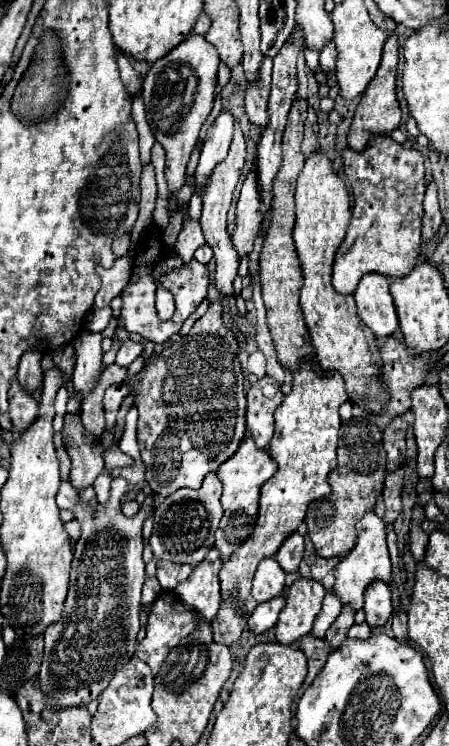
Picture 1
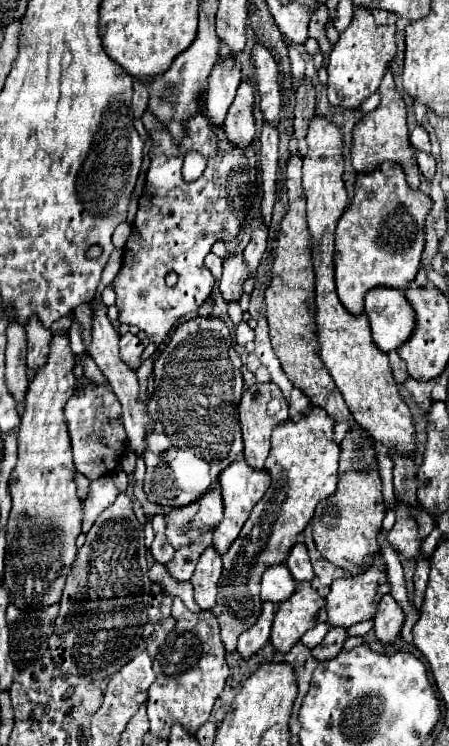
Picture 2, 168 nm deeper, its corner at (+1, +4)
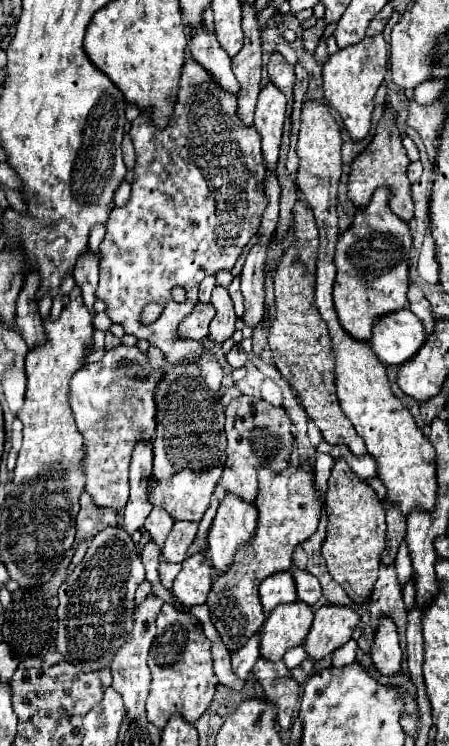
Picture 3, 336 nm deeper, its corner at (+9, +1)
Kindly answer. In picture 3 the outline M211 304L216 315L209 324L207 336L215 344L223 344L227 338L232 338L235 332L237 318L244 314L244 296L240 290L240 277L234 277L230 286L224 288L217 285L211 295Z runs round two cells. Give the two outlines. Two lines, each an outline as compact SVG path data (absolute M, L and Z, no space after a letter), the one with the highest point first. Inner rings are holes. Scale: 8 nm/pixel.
M234 277L227 290L231 301L233 301L235 315L237 315L237 318L242 318L244 314L244 296L240 290L240 277Z
M217 285L213 289L210 303L215 307L216 315L209 324L207 336L209 336L211 342L223 344L227 338L232 338L237 321L233 301L229 297L227 288Z

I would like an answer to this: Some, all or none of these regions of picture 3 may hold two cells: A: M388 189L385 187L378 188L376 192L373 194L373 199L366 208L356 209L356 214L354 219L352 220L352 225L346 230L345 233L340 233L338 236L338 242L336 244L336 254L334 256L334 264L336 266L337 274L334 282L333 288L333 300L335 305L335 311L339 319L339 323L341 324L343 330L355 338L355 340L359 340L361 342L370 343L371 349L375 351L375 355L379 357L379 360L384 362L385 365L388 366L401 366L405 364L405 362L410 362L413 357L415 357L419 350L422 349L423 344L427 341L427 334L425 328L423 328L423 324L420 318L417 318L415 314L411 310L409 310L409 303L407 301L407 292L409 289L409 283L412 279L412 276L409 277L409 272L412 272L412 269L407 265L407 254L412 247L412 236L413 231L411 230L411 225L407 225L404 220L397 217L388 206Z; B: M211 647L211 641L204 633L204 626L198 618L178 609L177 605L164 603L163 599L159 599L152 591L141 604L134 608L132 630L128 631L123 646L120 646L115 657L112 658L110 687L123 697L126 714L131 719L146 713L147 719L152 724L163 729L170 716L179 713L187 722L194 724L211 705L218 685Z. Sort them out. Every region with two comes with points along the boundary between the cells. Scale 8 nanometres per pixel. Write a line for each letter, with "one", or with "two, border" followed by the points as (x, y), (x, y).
A: two, border (408, 306), (381, 317), (373, 325), (370, 342)
B: two, border (163, 602), (156, 613), (155, 633), (147, 653), (150, 680), (145, 698), (146, 712)

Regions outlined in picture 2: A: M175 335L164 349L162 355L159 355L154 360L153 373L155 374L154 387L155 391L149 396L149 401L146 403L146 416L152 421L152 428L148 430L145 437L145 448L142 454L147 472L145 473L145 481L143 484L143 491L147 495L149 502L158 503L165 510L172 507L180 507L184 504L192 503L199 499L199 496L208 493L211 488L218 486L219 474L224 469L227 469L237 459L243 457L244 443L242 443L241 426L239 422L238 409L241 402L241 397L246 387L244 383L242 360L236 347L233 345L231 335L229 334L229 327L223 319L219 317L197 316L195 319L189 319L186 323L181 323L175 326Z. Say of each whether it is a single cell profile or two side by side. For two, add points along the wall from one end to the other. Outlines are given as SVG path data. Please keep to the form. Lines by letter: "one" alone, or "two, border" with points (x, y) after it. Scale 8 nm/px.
A: one

